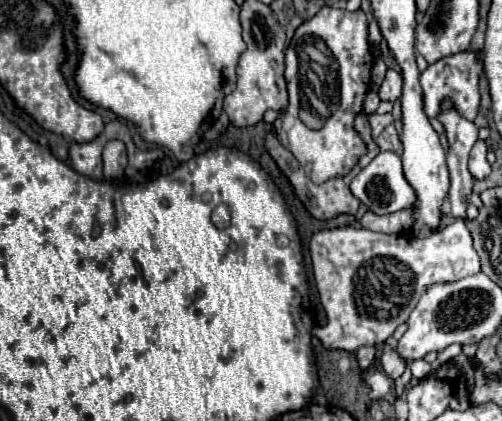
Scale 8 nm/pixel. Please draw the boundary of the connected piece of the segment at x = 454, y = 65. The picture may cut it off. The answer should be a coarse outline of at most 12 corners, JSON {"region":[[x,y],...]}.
{"region":[[464,50],[420,74],[424,110],[444,100],[474,120],[480,110],[480,52]]}

